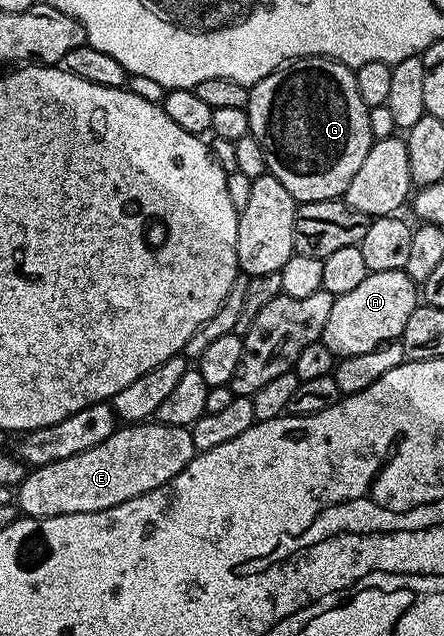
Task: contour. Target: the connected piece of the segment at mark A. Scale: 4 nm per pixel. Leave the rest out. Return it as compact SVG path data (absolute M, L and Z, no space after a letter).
M405 270L369 273L357 288L335 299L320 340L336 356L346 357L401 339L408 316L420 304L418 290Z

